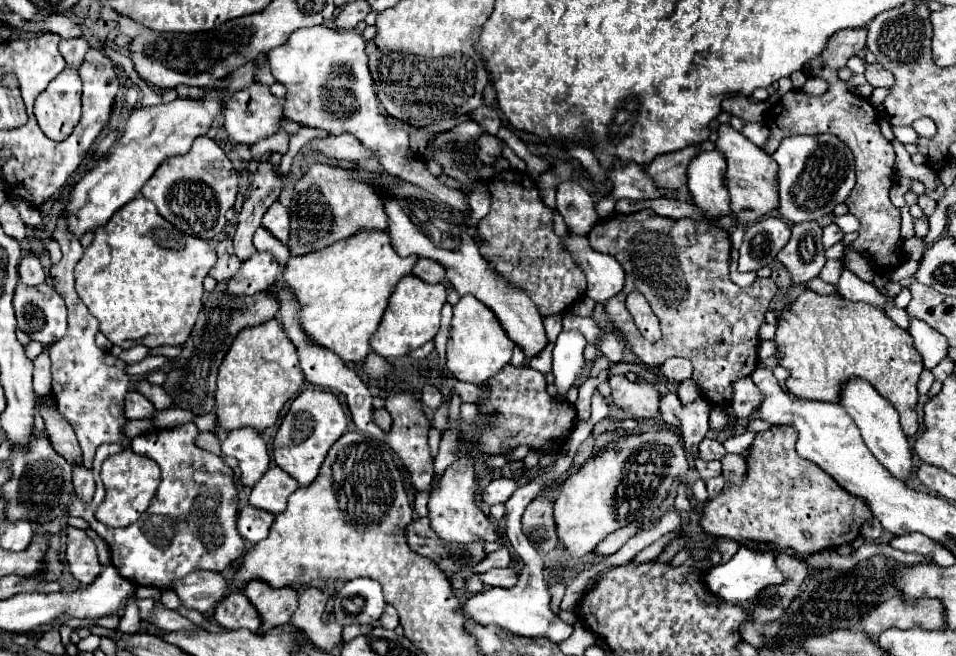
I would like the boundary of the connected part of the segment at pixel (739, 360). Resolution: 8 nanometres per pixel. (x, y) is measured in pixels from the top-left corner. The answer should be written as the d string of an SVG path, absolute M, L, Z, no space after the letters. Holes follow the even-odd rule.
M642 210L636 214L614 214L610 218L598 220L598 224L590 230L588 238L594 250L612 254L626 272L626 284L622 292L618 292L618 296L612 296L604 304L604 308L606 308L606 316L610 318L612 326L618 328L622 336L626 336L626 342L630 344L632 352L646 366L652 366L652 368L664 364L668 358L674 358L674 356L688 358L694 366L692 378L702 388L702 396L710 400L712 406L726 408L728 416L734 418L734 412L730 408L732 384L740 378L750 376L754 368L758 366L758 344L760 344L758 330L766 322L764 314L778 290L774 280L756 278L754 284L748 288L740 288L738 284L734 284L730 280L730 270L728 270L730 250L732 250L730 234L722 228L710 226L706 220L692 220L692 218L672 220L672 218L662 218L648 210ZM632 290L638 290L640 294L644 294L652 312L660 320L662 338L656 344L642 338L630 312L624 306L624 298Z

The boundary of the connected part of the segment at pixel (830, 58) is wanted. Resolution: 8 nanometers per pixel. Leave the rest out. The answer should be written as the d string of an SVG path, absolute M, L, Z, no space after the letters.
M848 28L846 32L838 32L838 36L830 36L830 44L826 44L826 52L822 56L808 62L808 74L822 78L828 82L828 92L822 96L804 96L802 92L788 92L782 100L770 108L764 118L764 124L770 128L772 136L764 146L766 152L774 152L782 138L794 134L834 134L838 136L854 154L856 162L856 186L852 188L846 204L850 212L860 220L858 238L852 242L852 248L868 256L876 270L888 274L890 270L902 264L902 238L900 238L900 210L890 202L888 192L892 188L894 174L894 148L882 136L878 126L878 112L870 104L868 98L854 96L848 90L848 84L838 78L838 70L842 70L850 56L858 54L866 46L866 28Z

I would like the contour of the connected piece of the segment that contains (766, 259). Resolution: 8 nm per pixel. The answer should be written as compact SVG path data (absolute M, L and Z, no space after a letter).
M774 214L764 216L762 220L758 220L758 224L748 226L740 248L738 270L756 272L766 264L772 264L778 250L786 246L788 238L790 238L790 226Z

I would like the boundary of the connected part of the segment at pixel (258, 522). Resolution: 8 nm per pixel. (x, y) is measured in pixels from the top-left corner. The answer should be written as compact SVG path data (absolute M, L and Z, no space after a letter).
M246 506L246 508L242 508L242 512L238 516L238 532L248 542L256 544L268 536L272 522L274 522L272 512L266 512L266 510L254 508L254 506Z

